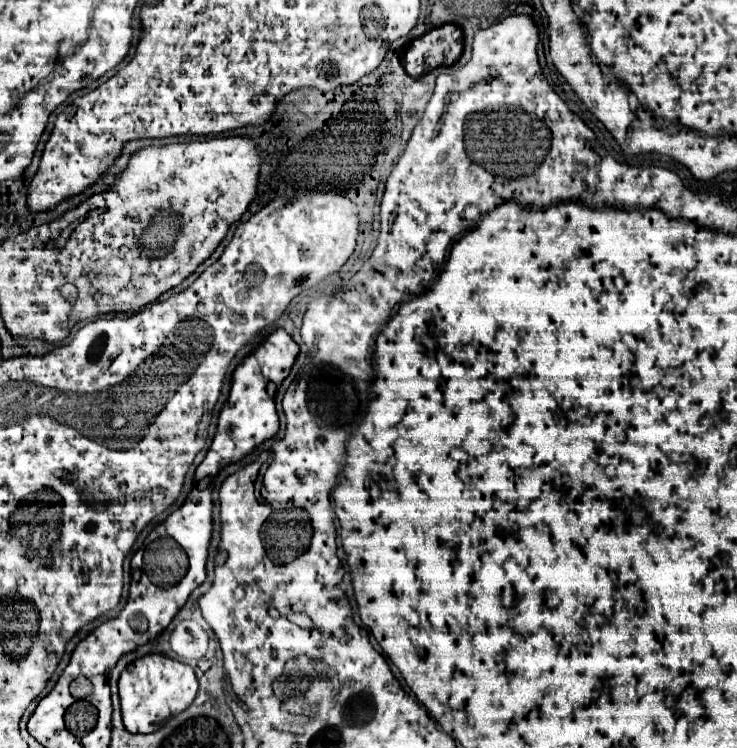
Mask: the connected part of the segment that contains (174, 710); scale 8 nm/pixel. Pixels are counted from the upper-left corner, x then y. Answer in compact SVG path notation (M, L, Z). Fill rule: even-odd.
M147 654L131 662L119 678L119 698L123 724L129 732L155 732L165 720L191 706L197 694L197 678L189 664L181 664L163 654Z

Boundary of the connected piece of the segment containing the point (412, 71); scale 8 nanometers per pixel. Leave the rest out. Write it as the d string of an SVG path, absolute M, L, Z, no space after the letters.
M455 24L433 28L403 48L403 66L409 76L419 78L433 68L451 66L463 52L463 30Z

